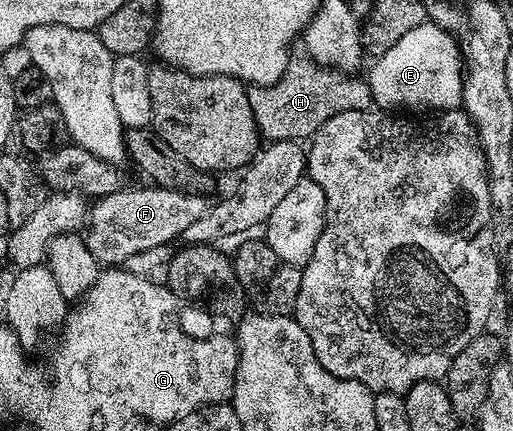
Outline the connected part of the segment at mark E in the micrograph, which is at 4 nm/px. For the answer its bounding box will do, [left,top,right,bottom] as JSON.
[367,22,465,110]

